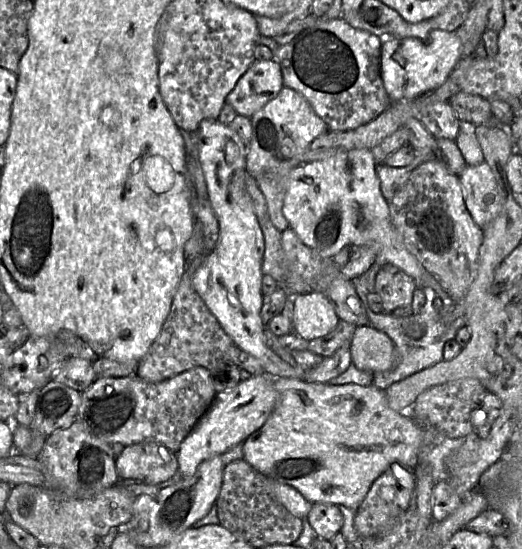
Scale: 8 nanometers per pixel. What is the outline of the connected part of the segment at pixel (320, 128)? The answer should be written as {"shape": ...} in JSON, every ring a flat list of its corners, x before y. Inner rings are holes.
{"shape":[[285,86,276,97,253,114,250,120,252,133,247,146,247,173,255,179,264,195,272,224,283,232,289,228,282,212,288,173,300,165,301,156,309,145,329,129,303,95]]}

